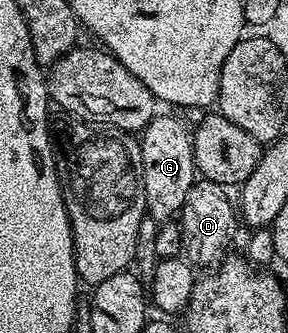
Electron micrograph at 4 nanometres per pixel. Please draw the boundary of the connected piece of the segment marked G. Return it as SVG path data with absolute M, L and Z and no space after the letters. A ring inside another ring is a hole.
M156 113L155 119L146 126L139 138L143 191L147 197L146 217L160 224L172 221L185 204L185 194L197 179L193 156L193 134L179 118L171 114Z

